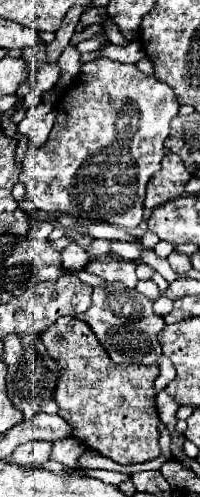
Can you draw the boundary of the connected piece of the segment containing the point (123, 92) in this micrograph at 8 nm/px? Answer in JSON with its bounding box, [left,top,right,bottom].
[21,58,179,228]

